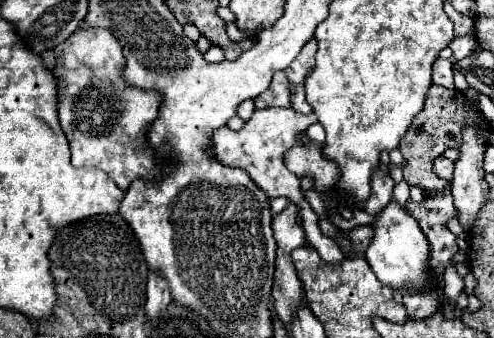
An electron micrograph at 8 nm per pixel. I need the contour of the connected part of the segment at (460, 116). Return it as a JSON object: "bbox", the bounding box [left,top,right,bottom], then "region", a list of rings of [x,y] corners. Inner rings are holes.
{"bbox":[399,85,473,195],"region":[[[441,85],[429,87],[425,109],[421,109],[421,113],[413,119],[413,125],[407,129],[407,133],[399,145],[399,151],[403,153],[405,161],[409,163],[403,167],[403,175],[409,185],[419,185],[423,189],[423,193],[429,193],[429,195],[445,189],[445,181],[441,181],[433,171],[433,159],[443,155],[445,149],[461,145],[461,129],[463,129],[465,121],[469,121],[469,117],[473,117],[469,113],[471,113],[469,105],[461,91],[455,91],[455,89],[451,91]]]}

